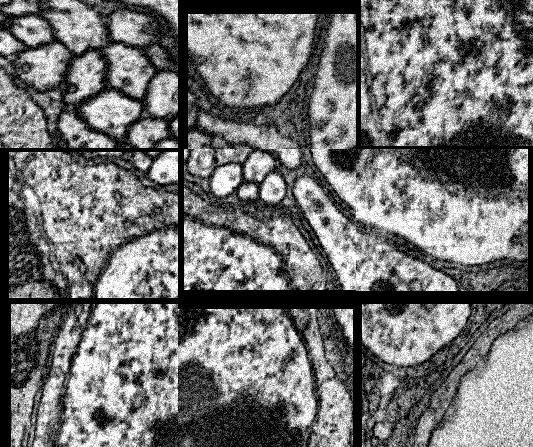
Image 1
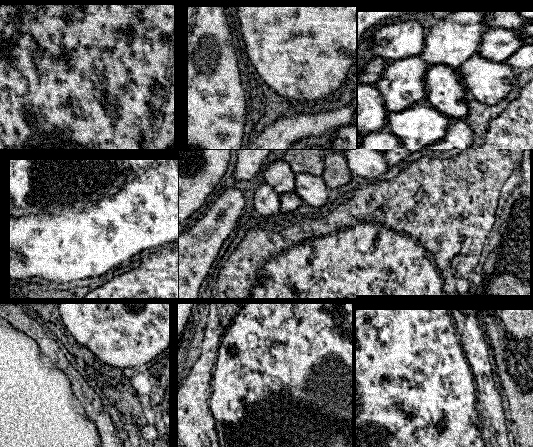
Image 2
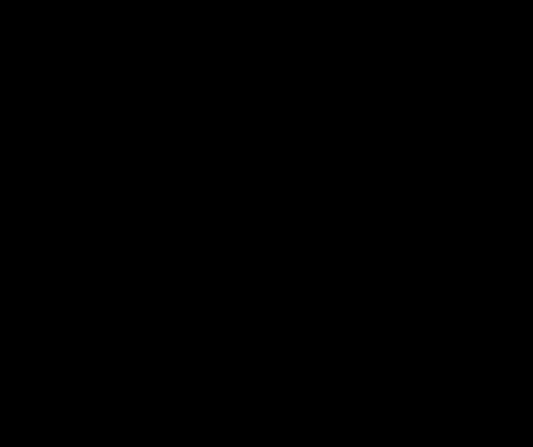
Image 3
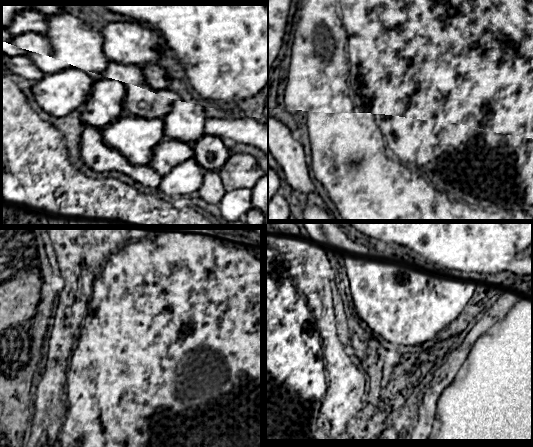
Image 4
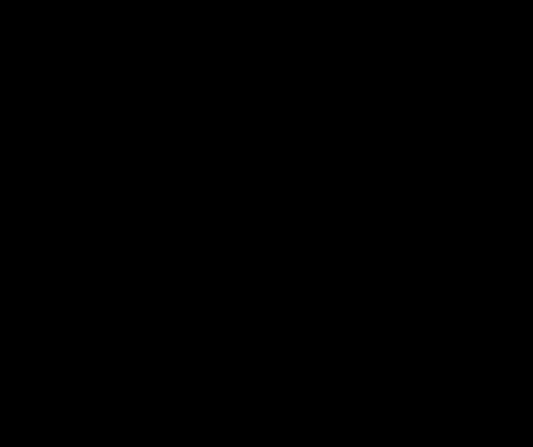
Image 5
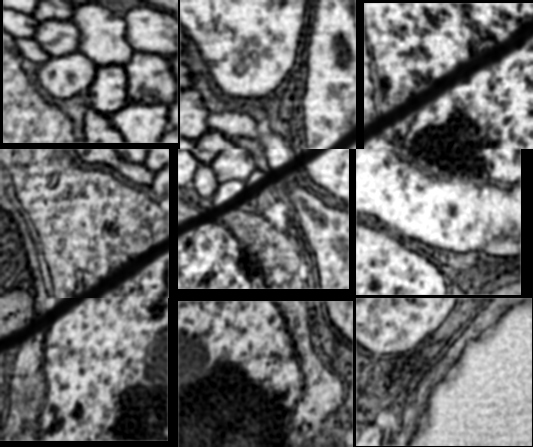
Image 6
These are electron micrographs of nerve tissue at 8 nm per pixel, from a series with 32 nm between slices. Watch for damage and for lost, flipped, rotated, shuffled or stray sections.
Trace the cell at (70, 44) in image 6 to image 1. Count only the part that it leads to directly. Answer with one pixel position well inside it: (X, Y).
(33, 31)

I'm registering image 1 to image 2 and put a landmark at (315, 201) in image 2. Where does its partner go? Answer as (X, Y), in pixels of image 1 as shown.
(223, 191)

